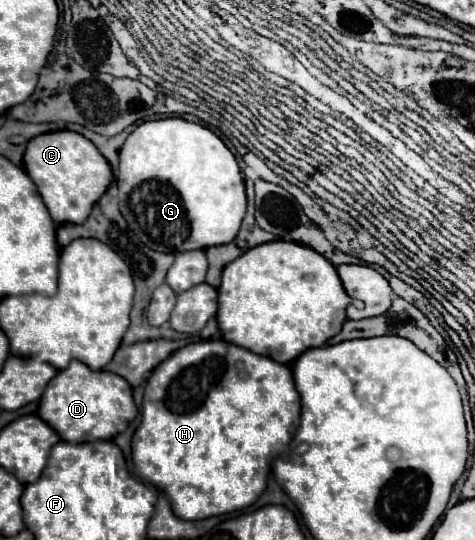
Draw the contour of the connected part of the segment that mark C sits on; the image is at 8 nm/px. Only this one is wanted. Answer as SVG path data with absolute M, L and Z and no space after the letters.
M70 130L48 132L32 138L24 152L24 168L38 186L38 192L56 224L84 222L92 206L112 182L112 170L108 160L88 138Z

